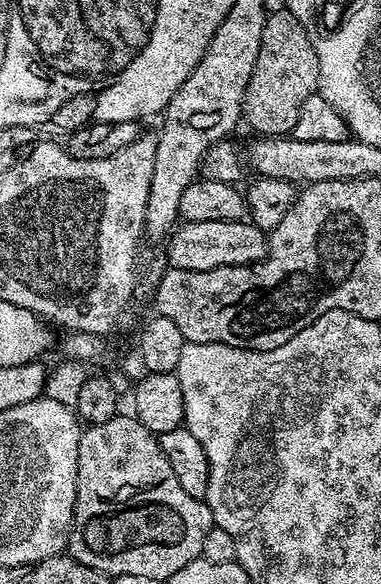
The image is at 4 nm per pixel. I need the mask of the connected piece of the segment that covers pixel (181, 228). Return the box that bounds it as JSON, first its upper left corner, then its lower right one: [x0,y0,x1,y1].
[166,220,269,272]

